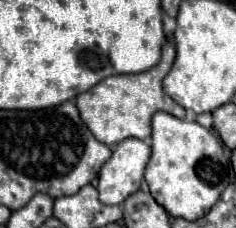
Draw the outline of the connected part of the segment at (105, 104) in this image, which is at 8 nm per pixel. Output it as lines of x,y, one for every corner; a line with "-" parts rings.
165,43
163,45
163,57
161,61
151,67
149,71
137,73
137,75
113,75
107,77
105,81
97,83
89,93
81,93
77,97
77,107
81,113
83,123
89,127
89,131
95,135
97,141
105,145
119,143
129,137
137,139
147,139
151,135
151,117
157,111
171,113
175,117
185,117
185,109
177,105
171,97
165,97
161,81
169,73
171,65
175,61
175,45

